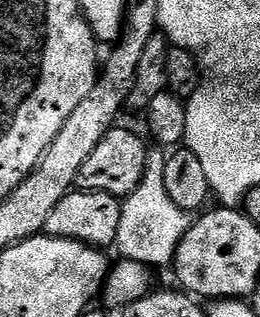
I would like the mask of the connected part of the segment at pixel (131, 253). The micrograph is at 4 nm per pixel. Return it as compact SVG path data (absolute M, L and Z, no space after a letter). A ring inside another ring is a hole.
M150 166L147 167L140 186L136 186L134 193L122 200L116 248L122 251L121 255L127 260L135 260L147 266L169 265L191 223L188 213L180 210L180 206L176 206L172 198L168 198L162 167Z

